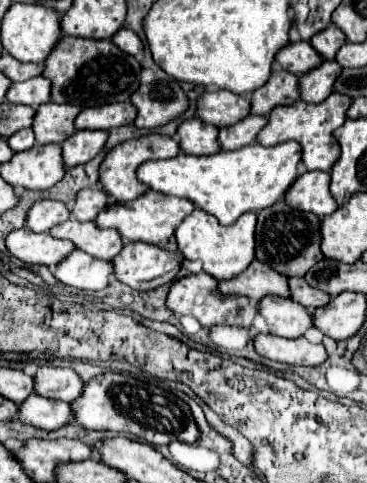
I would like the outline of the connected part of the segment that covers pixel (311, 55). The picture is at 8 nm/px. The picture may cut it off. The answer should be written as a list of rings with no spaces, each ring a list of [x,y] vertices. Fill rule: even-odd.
[[[292,42],[286,48],[282,48],[282,52],[278,52],[278,60],[276,60],[284,70],[302,76],[314,68],[318,68],[324,58],[306,42]]]

